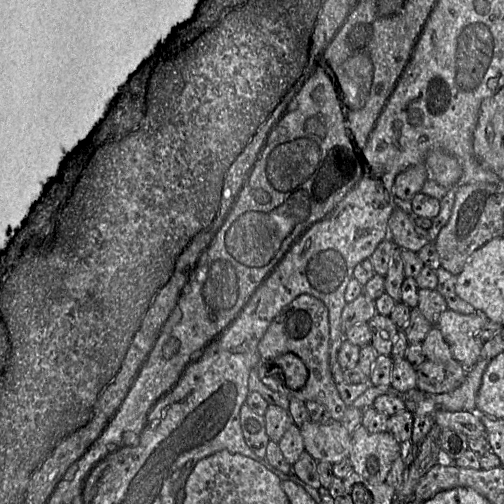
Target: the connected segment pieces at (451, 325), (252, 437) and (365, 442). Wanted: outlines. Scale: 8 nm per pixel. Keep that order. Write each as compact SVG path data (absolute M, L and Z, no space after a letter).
M448 308L433 327L440 330L453 359L464 368L470 369L481 358L484 344L481 340L481 329L487 321L490 320L482 311L461 314Z
M244 403L240 409L240 424L247 445L258 457L264 458L270 440L264 416L258 415Z
M362 425L351 434L349 460L356 474L368 482L384 483L393 462L401 457L401 443L388 431L372 433Z

